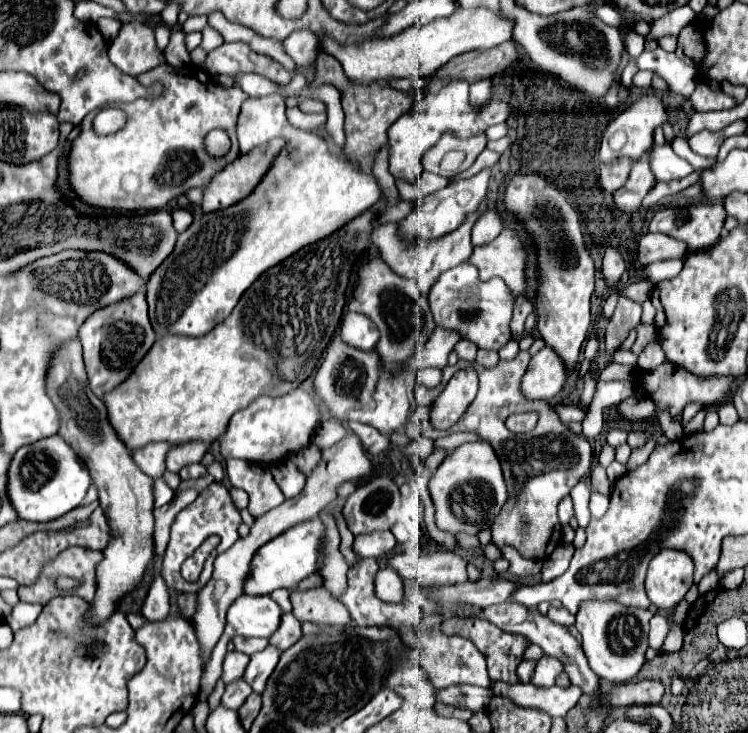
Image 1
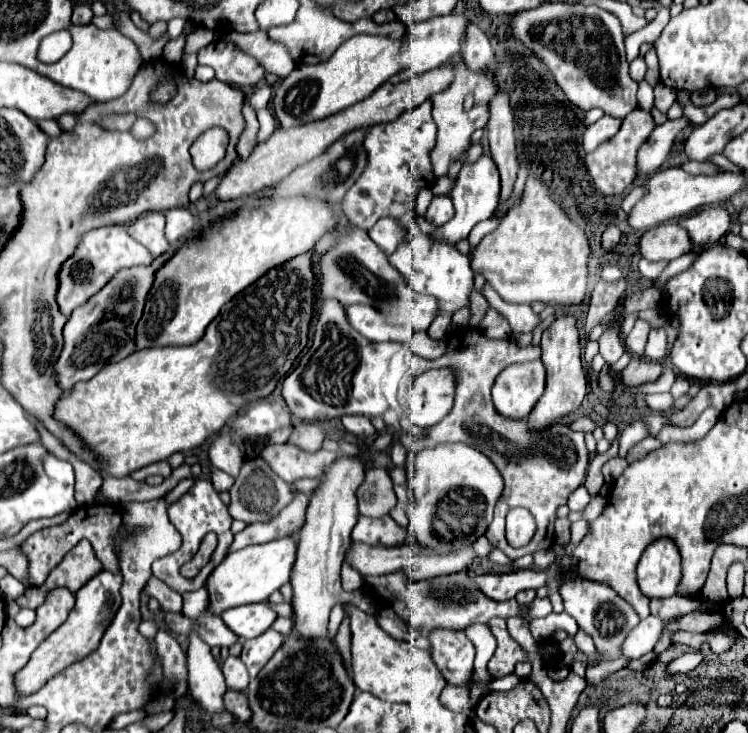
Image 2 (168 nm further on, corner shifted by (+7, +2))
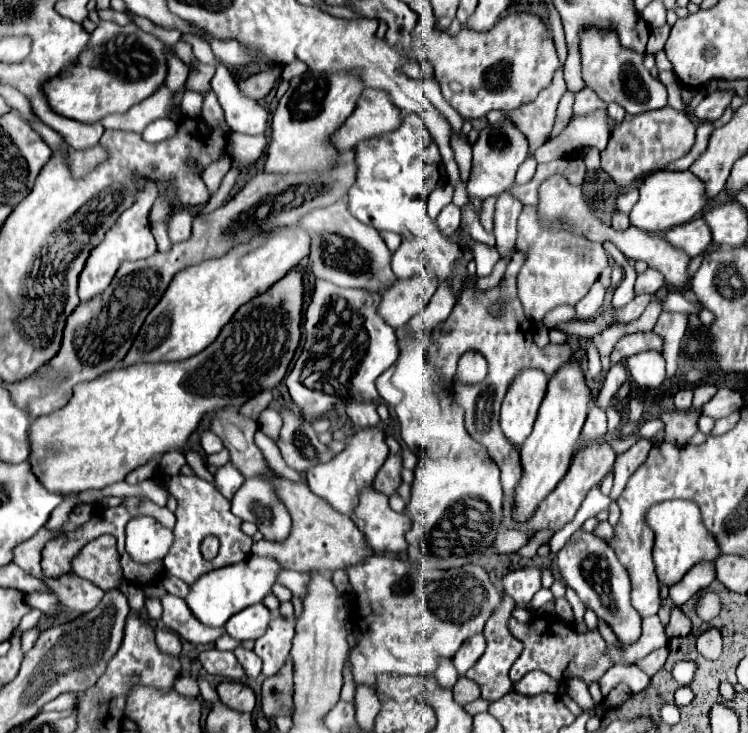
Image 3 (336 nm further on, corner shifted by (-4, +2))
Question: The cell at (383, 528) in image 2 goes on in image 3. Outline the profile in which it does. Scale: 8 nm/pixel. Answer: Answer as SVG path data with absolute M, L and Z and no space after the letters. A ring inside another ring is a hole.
M368 488L364 492L352 520L378 554L402 554L408 550L406 534L412 528L412 520L406 514L394 512L388 498L376 494L376 490Z

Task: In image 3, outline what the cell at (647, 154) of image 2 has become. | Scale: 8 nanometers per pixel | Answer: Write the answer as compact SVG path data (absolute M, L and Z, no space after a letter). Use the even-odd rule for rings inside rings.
M712 92L708 94L692 112L692 118L696 122L714 122L722 116L724 108L730 104L732 100L732 92Z

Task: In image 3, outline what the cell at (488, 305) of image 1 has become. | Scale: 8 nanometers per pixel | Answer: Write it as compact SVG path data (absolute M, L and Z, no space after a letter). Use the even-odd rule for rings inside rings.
M408 114L398 130L380 134L376 138L356 144L356 164L358 164L358 178L356 178L356 184L350 188L348 208L360 222L374 226L376 230L390 230L402 236L400 248L392 254L392 270L396 272L396 276L414 278L418 272L430 270L438 284L446 282L450 290L458 296L468 278L466 266L460 264L462 252L450 238L440 234L438 226L428 218L428 212L426 212L426 200L430 192L442 184L448 184L448 180L444 176L444 166L440 164L440 152L436 148L436 142L432 140L424 120L420 120L418 114Z

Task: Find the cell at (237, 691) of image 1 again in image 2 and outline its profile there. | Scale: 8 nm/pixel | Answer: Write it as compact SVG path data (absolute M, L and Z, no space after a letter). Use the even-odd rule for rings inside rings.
M229 656L223 666L223 676L225 676L225 682L227 682L227 688L229 690L245 690L247 684L249 684L249 672L245 668L245 664L241 662L241 658L237 656Z

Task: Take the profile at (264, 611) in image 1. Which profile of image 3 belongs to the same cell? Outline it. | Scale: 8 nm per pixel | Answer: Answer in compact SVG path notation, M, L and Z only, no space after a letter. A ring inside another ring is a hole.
M254 604L232 616L232 620L228 620L224 628L238 642L256 640L266 632L270 620L272 620L270 610L264 604Z

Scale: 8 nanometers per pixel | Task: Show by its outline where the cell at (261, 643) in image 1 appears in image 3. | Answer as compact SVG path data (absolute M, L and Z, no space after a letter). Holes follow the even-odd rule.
M168 594L160 602L162 602L162 608L164 608L162 622L166 624L166 628L176 632L178 636L182 636L188 642L212 644L220 636L226 634L224 628L212 628L212 626L206 626L200 620L196 620L196 616L190 612L188 604L178 596Z

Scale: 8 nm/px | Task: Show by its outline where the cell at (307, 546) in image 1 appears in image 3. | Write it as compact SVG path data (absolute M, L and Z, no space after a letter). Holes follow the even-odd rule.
M252 554L240 564L218 568L216 572L208 572L208 576L202 576L200 580L196 580L196 584L192 584L192 590L186 598L186 604L190 606L194 616L198 616L198 620L202 620L204 624L224 626L228 618L234 616L236 612L262 602L262 598L272 592L272 586L278 582L282 572L284 568L278 560L270 556Z

